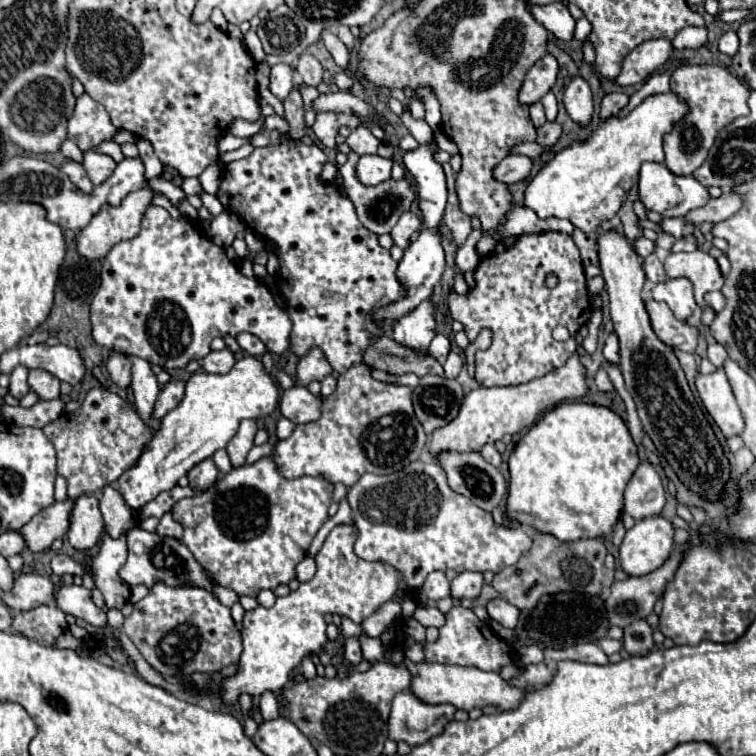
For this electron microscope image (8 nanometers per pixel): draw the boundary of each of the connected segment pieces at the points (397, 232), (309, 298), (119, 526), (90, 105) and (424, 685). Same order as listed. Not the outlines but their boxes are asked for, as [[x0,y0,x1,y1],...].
[[391,212,419,248],[217,142,407,374],[99,486,139,538],[67,94,117,152],[405,660,525,712]]

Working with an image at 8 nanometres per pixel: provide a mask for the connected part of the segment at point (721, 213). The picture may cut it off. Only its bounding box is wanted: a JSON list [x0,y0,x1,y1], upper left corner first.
[685,192,741,226]

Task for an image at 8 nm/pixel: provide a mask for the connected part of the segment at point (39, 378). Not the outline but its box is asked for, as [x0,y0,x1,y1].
[29,370,59,400]

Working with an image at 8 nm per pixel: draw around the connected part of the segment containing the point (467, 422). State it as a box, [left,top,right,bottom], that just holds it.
[429,351,587,458]

